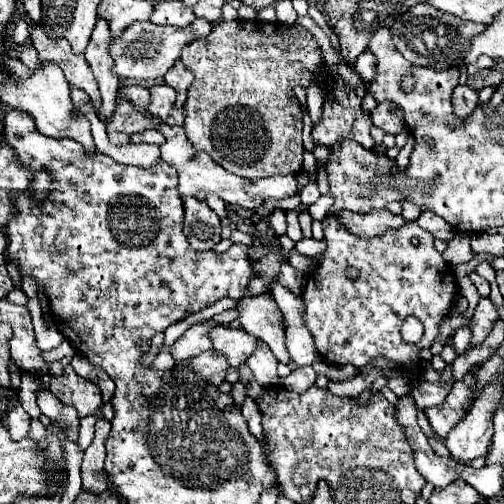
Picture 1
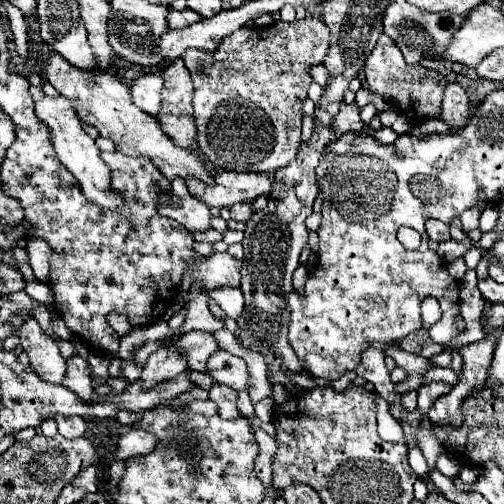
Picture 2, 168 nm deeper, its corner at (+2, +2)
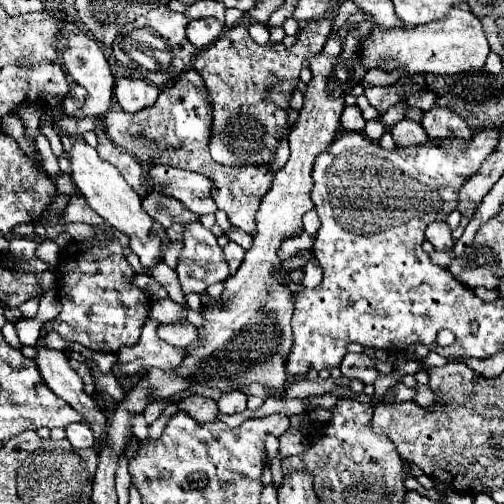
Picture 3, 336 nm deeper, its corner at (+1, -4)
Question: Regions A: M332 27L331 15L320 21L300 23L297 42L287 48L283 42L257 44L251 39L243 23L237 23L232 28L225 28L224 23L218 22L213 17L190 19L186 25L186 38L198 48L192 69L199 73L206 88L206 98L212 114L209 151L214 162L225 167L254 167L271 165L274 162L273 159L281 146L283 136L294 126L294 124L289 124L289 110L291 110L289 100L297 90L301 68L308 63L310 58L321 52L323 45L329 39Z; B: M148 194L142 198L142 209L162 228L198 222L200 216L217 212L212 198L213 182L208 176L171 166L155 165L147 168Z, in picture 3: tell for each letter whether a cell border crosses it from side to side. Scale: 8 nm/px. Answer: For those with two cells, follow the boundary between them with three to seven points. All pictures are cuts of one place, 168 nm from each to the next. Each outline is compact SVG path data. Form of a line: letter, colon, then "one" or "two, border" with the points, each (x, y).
A: two, border (225, 28), (211, 42), (198, 49)
B: two, border (149, 190), (157, 188), (165, 194), (171, 195), (199, 216)

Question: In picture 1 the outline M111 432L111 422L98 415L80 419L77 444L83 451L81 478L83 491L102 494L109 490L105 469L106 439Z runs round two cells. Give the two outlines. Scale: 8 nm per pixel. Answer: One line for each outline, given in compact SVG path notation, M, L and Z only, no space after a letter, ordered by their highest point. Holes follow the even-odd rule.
M89 415L86 418L80 419L79 424L79 438L77 444L79 449L86 451L92 444L95 435L95 422L98 419L98 415Z
M98 416L95 422L95 435L90 447L83 451L81 478L83 491L102 494L109 490L108 477L105 469L106 439L111 432L111 422Z

